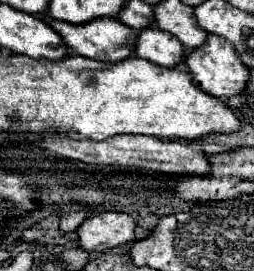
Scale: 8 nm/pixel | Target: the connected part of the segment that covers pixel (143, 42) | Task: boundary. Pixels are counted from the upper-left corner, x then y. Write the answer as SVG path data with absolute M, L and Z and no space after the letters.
M146 27L138 33L134 55L162 67L174 67L186 55L186 47L182 47L182 43L178 43L178 39L166 31Z

